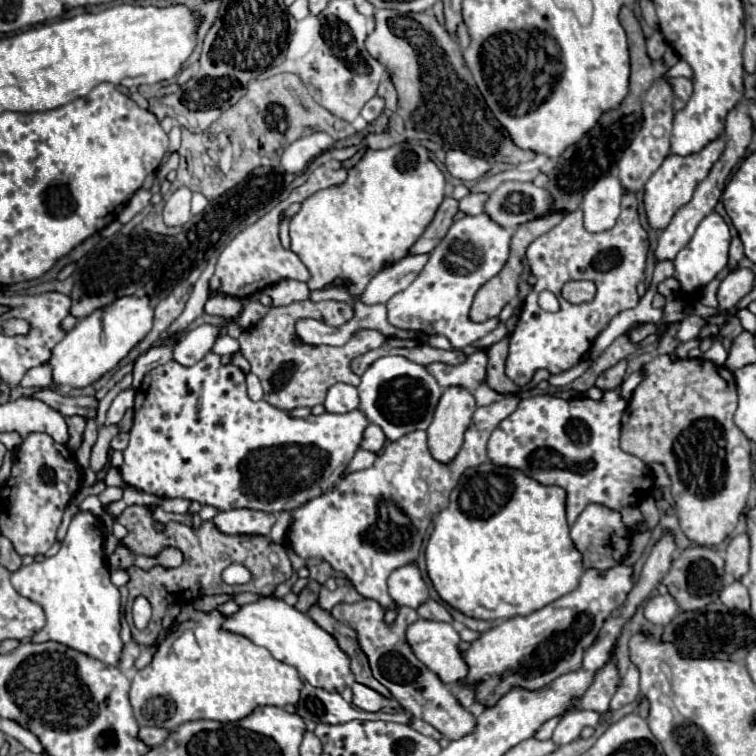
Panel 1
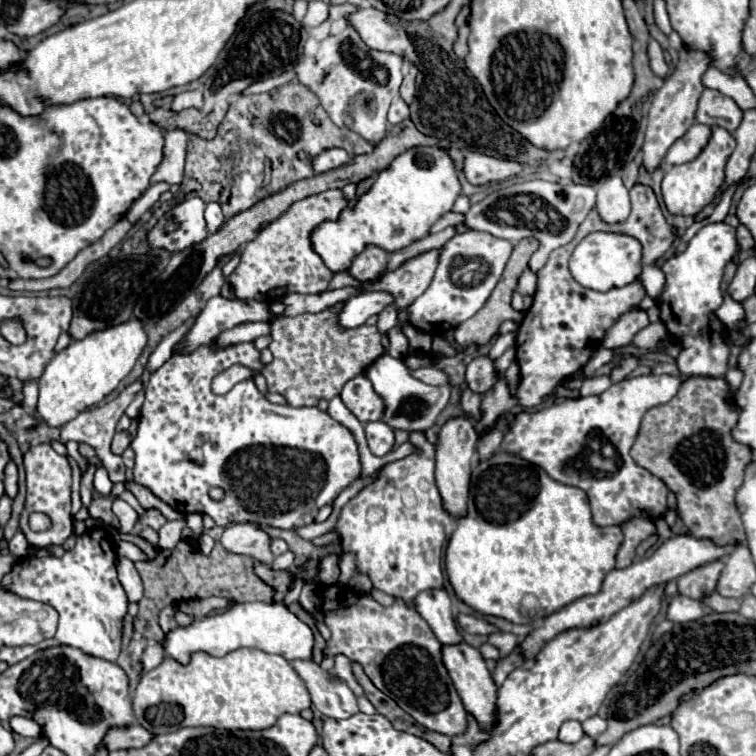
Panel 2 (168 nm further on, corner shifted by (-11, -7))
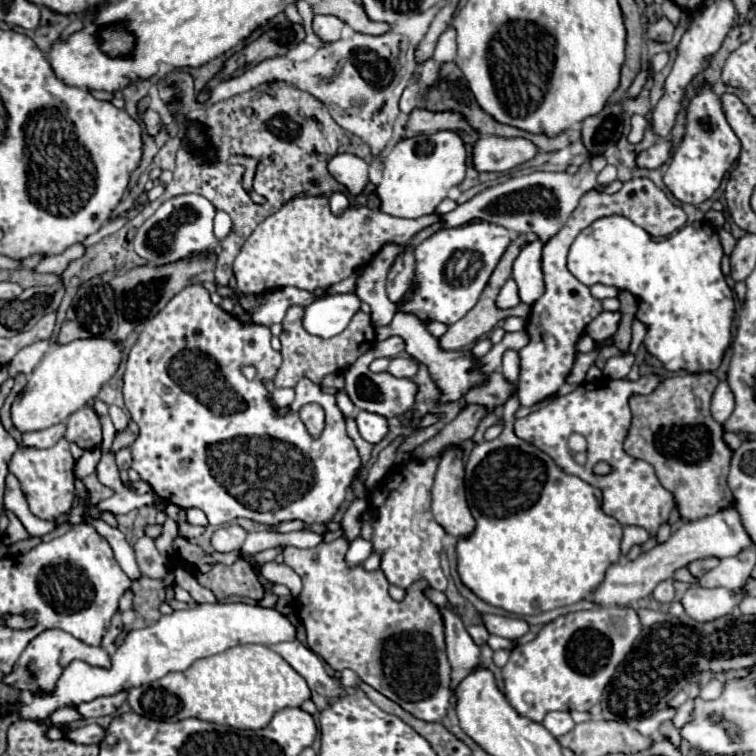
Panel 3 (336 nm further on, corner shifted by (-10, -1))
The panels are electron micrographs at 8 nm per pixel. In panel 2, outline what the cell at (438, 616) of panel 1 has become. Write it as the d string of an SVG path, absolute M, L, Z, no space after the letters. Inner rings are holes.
M459 614L457 620L459 620L459 626L461 626L465 632L469 632L469 634L485 634L485 636L489 636L489 634L493 634L493 632L499 632L497 626L489 624L489 622L483 620L483 618L477 618L477 616Z

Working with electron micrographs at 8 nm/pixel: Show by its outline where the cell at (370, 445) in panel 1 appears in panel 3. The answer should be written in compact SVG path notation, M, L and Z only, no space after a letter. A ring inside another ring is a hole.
M360 410L356 424L358 424L360 436L370 444L378 444L388 434L388 420L378 414L372 414L372 412Z

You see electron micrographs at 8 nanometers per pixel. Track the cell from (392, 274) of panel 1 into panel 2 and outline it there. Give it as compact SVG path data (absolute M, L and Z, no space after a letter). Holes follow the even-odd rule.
M365 292L363 296L353 296L345 306L335 314L335 320L341 328L357 328L367 322L369 316L379 314L387 304L393 304L389 292Z

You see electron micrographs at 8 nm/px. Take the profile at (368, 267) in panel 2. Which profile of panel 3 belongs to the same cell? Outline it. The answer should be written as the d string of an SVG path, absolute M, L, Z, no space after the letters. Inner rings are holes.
M322 194L294 198L248 236L232 264L234 278L238 290L244 294L266 294L286 286L302 290L332 286L370 264L386 244L408 244L414 234L438 220L440 214L404 220L366 206L350 206L340 216L334 216L330 212L330 200Z

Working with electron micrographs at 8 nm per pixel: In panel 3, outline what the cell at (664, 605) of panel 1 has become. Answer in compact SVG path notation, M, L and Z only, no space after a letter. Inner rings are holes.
M692 586L684 592L682 606L690 618L698 622L708 622L724 614L730 614L732 608L738 604L738 598L740 598L740 590L730 594L724 588Z

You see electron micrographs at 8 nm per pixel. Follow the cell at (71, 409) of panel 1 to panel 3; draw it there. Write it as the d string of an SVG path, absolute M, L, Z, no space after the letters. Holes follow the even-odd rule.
M42 340L42 342L36 342L36 344L30 344L30 346L22 348L12 358L12 362L8 364L8 376L10 378L16 378L18 374L30 376L32 370L34 370L34 366L42 360L42 356L46 354L48 348L50 348L50 340Z

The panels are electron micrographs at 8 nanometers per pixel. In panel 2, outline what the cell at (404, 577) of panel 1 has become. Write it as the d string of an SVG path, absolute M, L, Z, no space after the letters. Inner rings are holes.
M427 590L415 598L417 612L427 620L433 634L443 646L455 646L463 642L463 636L453 620L451 600L445 590Z

